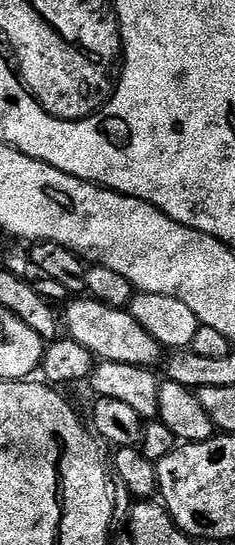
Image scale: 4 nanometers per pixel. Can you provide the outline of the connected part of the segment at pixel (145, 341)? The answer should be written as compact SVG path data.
M73 298L63 312L63 328L67 331L68 339L74 340L90 352L98 361L127 362L127 366L139 366L152 369L153 363L160 361L163 349L139 322L125 308L112 308L103 302L92 298Z

